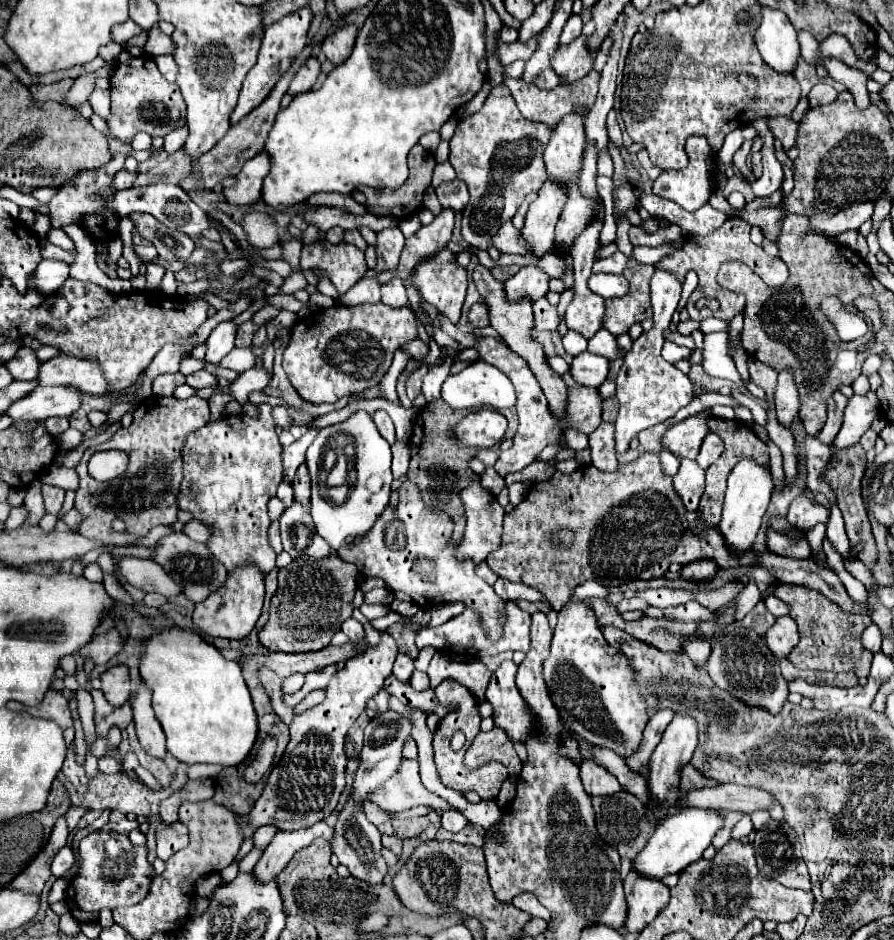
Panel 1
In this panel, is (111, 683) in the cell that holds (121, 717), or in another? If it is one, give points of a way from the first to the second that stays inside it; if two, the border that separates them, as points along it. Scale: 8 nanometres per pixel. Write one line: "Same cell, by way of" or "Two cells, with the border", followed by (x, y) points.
Two cells, with the border (99, 687), (101, 691), (104, 693), (104, 698), (110, 704), (112, 704), (112, 706), (122, 707), (124, 706), (124, 704), (129, 703)

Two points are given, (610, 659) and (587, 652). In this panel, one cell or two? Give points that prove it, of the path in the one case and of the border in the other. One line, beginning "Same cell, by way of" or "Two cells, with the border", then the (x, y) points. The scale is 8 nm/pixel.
Same cell, by way of (598, 661)

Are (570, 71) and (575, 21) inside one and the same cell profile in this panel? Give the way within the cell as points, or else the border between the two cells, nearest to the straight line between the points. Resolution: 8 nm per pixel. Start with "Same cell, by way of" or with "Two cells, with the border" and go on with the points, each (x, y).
Two cells, with the border (559, 44), (569, 44), (570, 42), (572, 42), (572, 40), (575, 40), (577, 38), (577, 35), (580, 35), (580, 32), (582, 32), (583, 24)

